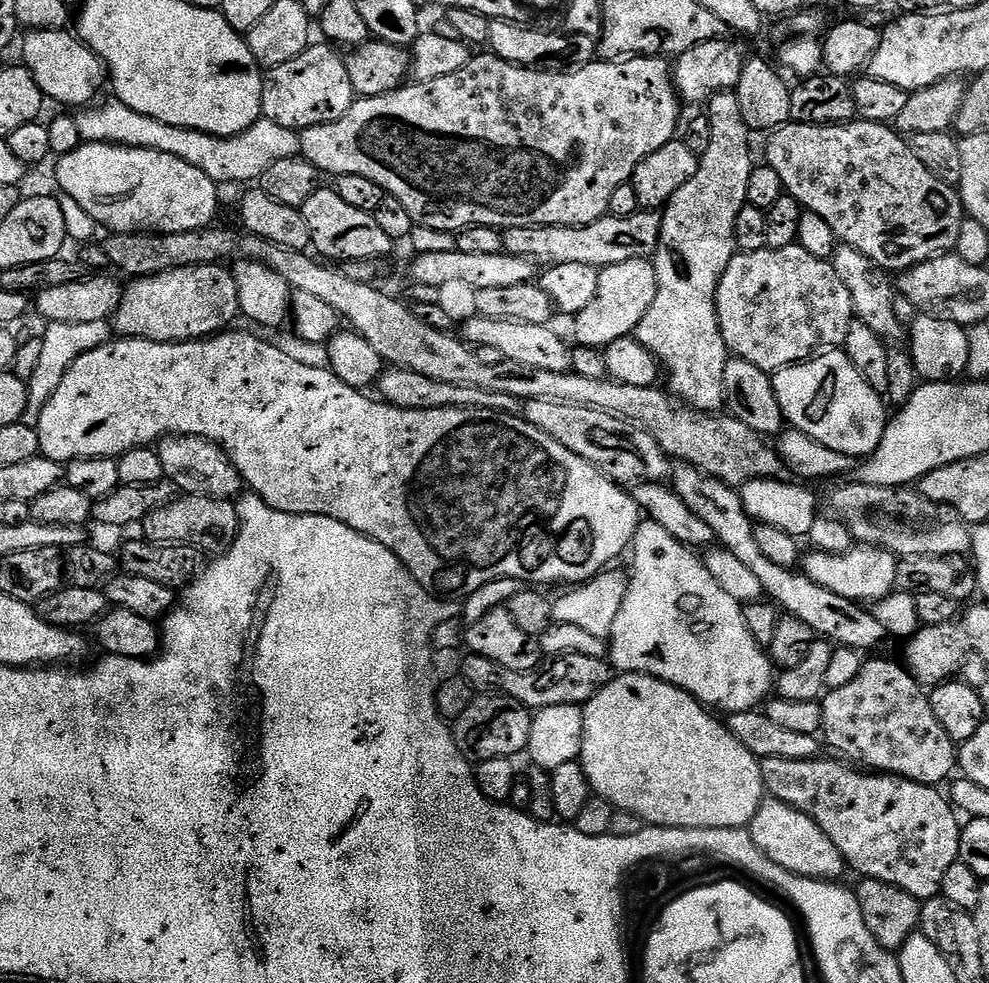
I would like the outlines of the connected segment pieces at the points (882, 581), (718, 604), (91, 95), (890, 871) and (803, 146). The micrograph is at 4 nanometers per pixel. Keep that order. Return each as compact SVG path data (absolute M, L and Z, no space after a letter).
M853 546L848 552L828 553L809 551L802 560L802 572L818 586L830 590L847 600L875 602L897 591L897 566L899 561L885 548Z
M637 528L636 538L630 545L631 556L628 593L610 635L610 663L613 669L621 673L645 672L647 676L678 686L720 714L759 709L773 691L774 664L754 634L750 634L742 604L722 590L693 549L675 543L671 536L665 536L661 528Z
M68 30L29 31L25 35L28 37L24 40L22 64L28 69L34 82L38 82L49 101L57 100L60 104L69 104L72 110L80 110L91 105L97 99L95 96L99 94L100 87L103 84L105 87L106 69L100 57L92 53L83 40L73 33L72 37L70 33Z
M766 758L765 760L760 760L765 793L767 793L771 799L781 800L790 806L794 806L799 812L806 814L814 822L818 822L818 826L824 831L826 838L830 838L830 842L834 842L834 846L838 846L845 865L847 865L851 871L853 868L853 870L857 872L857 877L886 882L890 886L898 886L898 890L906 890L906 894L910 894L921 902L937 899L937 897L940 896L942 877L946 875L946 870L950 870L950 866L957 864L960 858L960 829L962 824L961 821L956 821L957 813L954 811L953 805L946 799L945 793L943 796L940 790L937 790L930 784L919 784L913 780L904 780L900 776L869 774L867 771L857 770L855 767L841 762L839 759L836 759L837 761L824 759L825 758L794 760L792 758Z
M859 118L849 120L846 124L798 124L789 122L784 127L775 129L767 137L767 140L767 167L774 169L778 173L778 178L782 178L785 193L793 196L805 210L818 214L818 218L825 220L830 226L830 230L834 230L836 239L841 245L848 245L859 254L864 254L877 269L885 268L883 270L885 273L899 274L905 272L907 268L913 268L922 262L926 262L932 256L948 254L955 249L958 242L958 226L962 226L962 222L966 219L964 201L961 200L959 191L953 185L940 180L914 156L914 150L911 149L909 141L895 127L887 124L875 124Z

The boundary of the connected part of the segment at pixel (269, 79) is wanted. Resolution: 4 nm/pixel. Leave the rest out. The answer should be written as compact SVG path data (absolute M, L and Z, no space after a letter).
M316 42L298 54L298 58L290 58L290 62L282 62L282 66L267 69L260 107L263 119L278 122L278 126L286 126L299 133L310 126L338 122L338 118L350 110L357 95L352 89L345 57L340 57L335 51L339 52L327 43Z

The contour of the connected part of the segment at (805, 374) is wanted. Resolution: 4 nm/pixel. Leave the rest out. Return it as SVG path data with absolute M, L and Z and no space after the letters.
M828 350L802 360L799 364L778 370L772 376L772 385L784 411L785 421L810 438L822 442L822 446L830 446L830 450L838 450L847 456L867 458L882 442L884 428L890 419L889 413L884 413L885 401L881 393L873 390L864 381L862 374L854 370L854 362L850 362L850 358L843 350Z

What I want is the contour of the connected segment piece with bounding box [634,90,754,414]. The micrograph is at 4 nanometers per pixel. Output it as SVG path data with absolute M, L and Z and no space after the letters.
M725 90L715 92L706 102L706 115L710 122L710 150L706 150L706 154L700 157L700 169L698 170L698 174L694 174L694 178L690 178L690 182L686 182L686 186L682 186L682 190L678 190L678 194L674 194L674 198L670 198L670 202L664 205L662 209L660 218L660 241L654 253L655 263L662 266L662 270L656 273L656 277L658 278L658 290L654 294L654 302L650 302L650 310L646 310L646 318L642 318L642 322L637 326L634 335L642 346L646 346L646 350L650 350L650 354L656 359L656 363L659 364L661 369L666 373L666 380L668 376L666 388L675 399L687 404L690 408L697 408L699 412L716 414L725 407L724 379L726 378L726 362L730 358L728 347L722 338L722 330L718 326L716 291L718 290L718 282L722 278L726 266L730 266L733 256L735 256L738 251L736 235L734 234L734 222L738 218L738 210L742 210L744 205L748 203L746 189L750 187L750 174L754 167L754 161L752 161L752 144L748 141L750 129L748 129L746 122L742 118L742 106L738 106L738 98L736 97L735 91Z

